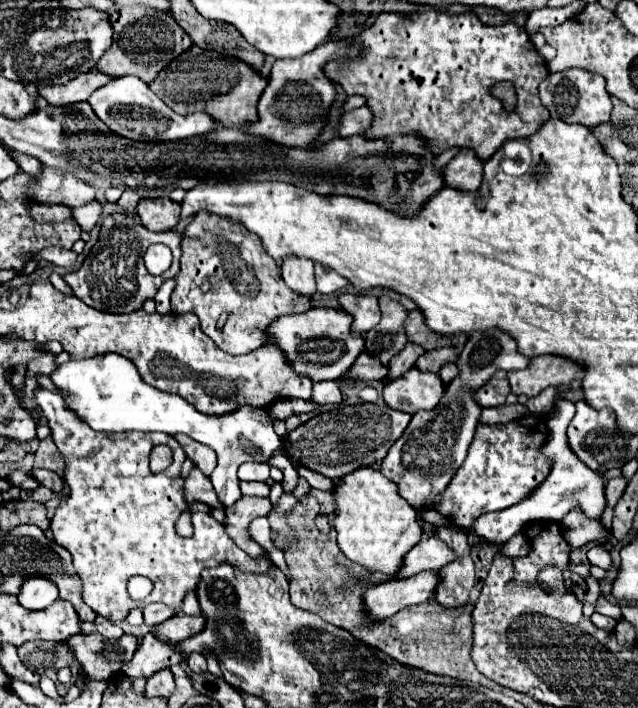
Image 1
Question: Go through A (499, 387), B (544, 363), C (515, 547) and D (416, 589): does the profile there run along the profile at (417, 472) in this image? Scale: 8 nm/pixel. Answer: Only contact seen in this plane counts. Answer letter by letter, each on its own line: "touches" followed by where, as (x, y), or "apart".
A: touches (483, 384)
B: touches (520, 369)
C: apart
D: apart

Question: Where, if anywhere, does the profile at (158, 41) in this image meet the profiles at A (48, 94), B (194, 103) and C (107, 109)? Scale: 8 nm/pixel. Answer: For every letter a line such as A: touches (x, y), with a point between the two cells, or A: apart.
A: touches (102, 72)
B: touches (170, 62)
C: touches (131, 75)

